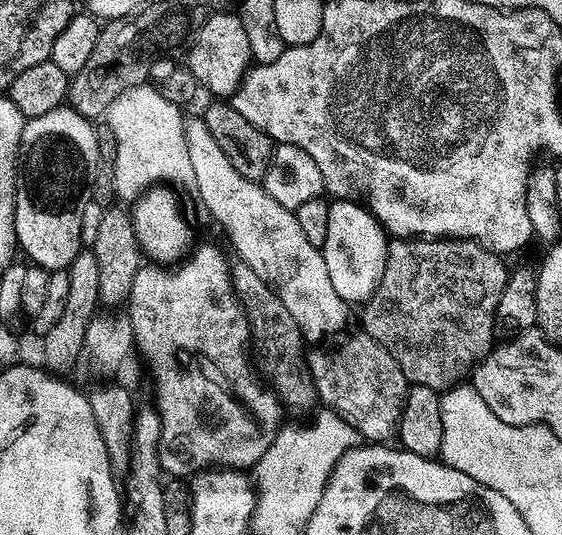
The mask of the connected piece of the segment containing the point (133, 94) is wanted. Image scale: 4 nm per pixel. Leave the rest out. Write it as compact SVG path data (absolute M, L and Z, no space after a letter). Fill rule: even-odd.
M143 85L133 87L116 101L112 101L108 112L108 126L112 133L116 133L116 161L114 162L113 190L118 190L122 199L134 201L143 193L149 192L153 183L186 183L193 184L192 161L188 159L188 145L186 144L186 124L184 115L179 107L172 105L172 101L164 101L157 86Z

